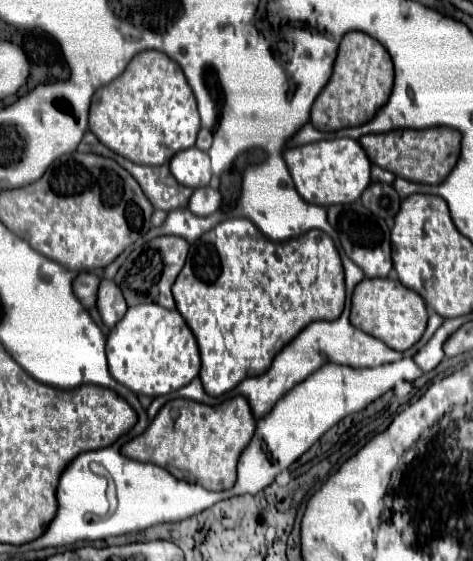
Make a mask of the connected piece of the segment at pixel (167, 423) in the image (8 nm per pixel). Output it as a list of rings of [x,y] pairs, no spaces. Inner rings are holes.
[[[231,397],[213,407],[189,399],[177,399],[177,409],[173,407],[173,401],[165,403],[151,425],[121,447],[121,455],[159,465],[179,481],[199,483],[209,491],[225,491],[235,483],[237,459],[253,431],[255,419],[245,397]]]

